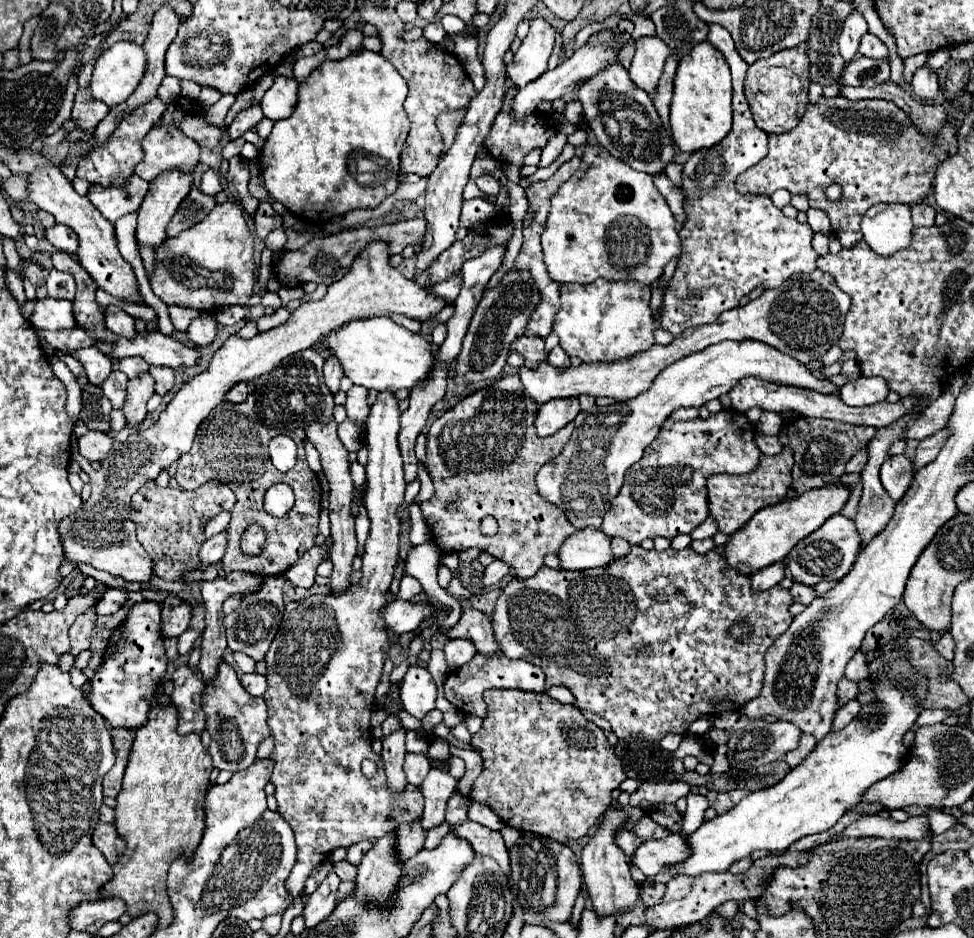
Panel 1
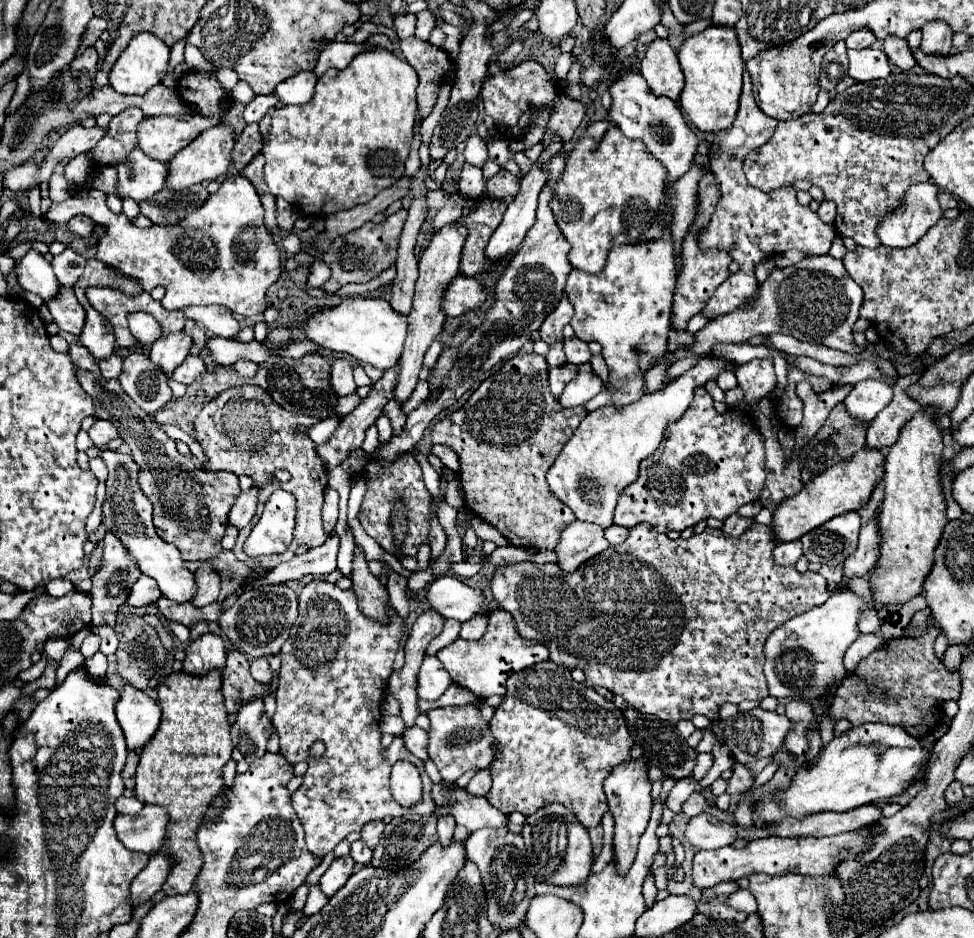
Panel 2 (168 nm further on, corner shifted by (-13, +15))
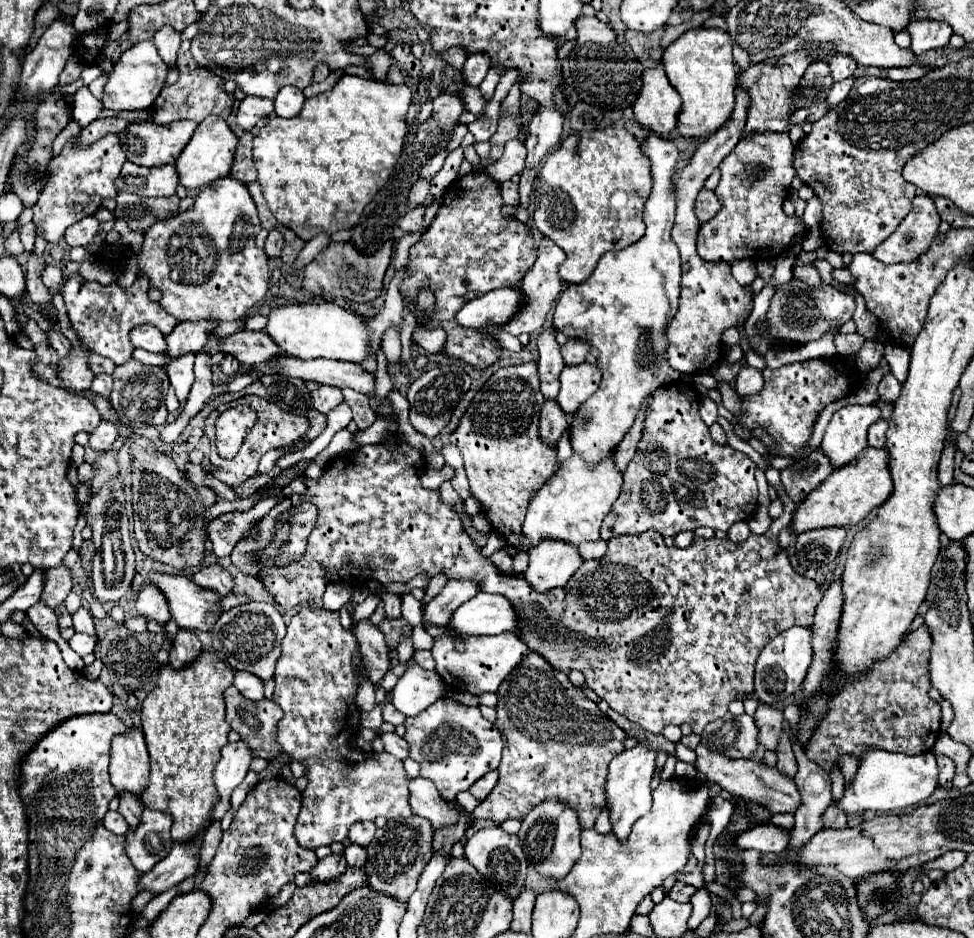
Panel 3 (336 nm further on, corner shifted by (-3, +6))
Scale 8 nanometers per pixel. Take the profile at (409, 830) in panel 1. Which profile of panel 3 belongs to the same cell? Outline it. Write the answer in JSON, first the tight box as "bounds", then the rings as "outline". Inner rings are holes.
{"bounds":[364,816,434,902],"outline":[[[410,816],[410,818],[400,818],[400,820],[388,820],[382,828],[376,830],[374,840],[366,848],[368,862],[366,862],[364,870],[368,874],[368,884],[384,896],[392,896],[400,902],[408,902],[426,862],[430,862],[430,858],[432,858],[432,854],[430,854],[432,852],[430,850],[432,834],[434,834],[434,830],[432,830],[430,822],[426,822],[426,818]]]}

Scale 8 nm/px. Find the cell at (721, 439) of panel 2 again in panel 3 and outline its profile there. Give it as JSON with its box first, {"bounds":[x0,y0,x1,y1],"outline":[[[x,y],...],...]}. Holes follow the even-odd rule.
{"bounds":[600,380,758,540],"outline":[[[680,380],[666,388],[658,388],[646,410],[642,438],[638,450],[624,472],[624,484],[618,500],[614,502],[610,514],[602,522],[600,536],[610,540],[622,534],[640,534],[646,530],[658,530],[662,536],[676,536],[684,530],[696,530],[700,526],[710,526],[714,530],[728,532],[734,522],[748,520],[758,506],[758,488],[754,480],[756,464],[744,454],[730,446],[720,446],[712,440],[708,426],[702,422],[698,412],[698,398],[692,394],[692,384]]]}

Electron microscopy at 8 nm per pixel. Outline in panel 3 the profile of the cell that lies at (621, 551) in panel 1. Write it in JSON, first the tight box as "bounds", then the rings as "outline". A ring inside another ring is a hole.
{"bounds":[578,540,606,560],"outline":[[[596,540],[596,542],[582,542],[582,546],[578,546],[578,554],[584,560],[598,560],[606,554],[606,542],[604,540]]]}

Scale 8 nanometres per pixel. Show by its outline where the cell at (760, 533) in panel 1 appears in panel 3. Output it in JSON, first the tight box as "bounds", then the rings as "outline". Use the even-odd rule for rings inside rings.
{"bounds":[790,448,894,534],"outline":[[[866,448],[854,462],[834,470],[822,482],[822,486],[814,490],[814,494],[810,494],[802,504],[798,504],[790,526],[794,526],[794,530],[800,534],[800,532],[816,530],[816,528],[826,528],[826,526],[858,524],[874,508],[882,506],[890,498],[892,490],[894,490],[894,482],[888,470],[888,450]]]}

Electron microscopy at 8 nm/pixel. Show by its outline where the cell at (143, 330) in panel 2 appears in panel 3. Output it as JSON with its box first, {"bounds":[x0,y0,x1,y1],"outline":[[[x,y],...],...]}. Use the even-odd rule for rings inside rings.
{"bounds":[130,326,166,354],"outline":[[[138,326],[130,332],[130,338],[136,348],[144,348],[156,354],[162,354],[166,350],[166,340],[162,332],[158,332],[154,326]]]}

